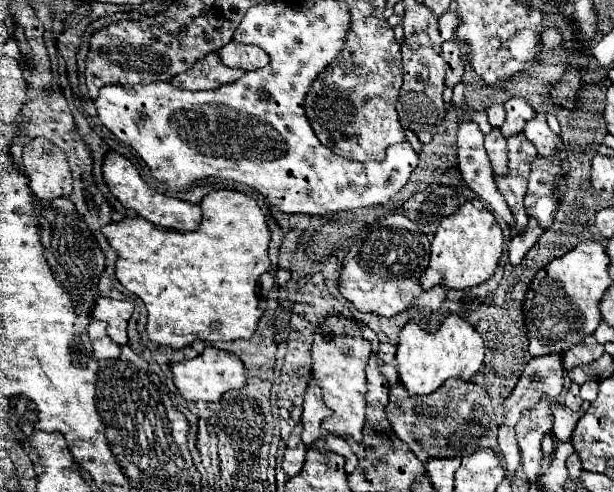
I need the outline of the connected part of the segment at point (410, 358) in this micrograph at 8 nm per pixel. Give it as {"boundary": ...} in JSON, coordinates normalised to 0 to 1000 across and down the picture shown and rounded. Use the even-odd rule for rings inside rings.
{"boundary":[[[728,638],[715,659],[715,667],[708,671],[692,671],[676,650],[666,650],[650,675],[650,699],[647,699],[650,772],[666,793],[669,805],[699,801],[731,768],[748,764],[754,772],[764,772],[787,740],[787,720],[790,699],[783,679],[751,642]]]}

